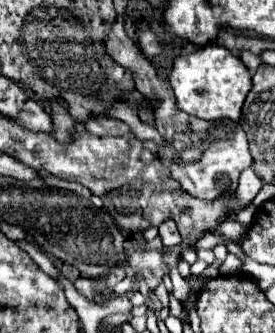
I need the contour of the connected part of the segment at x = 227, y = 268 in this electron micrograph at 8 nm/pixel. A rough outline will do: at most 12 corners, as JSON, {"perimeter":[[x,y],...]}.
{"perimeter":[[231,252],[221,262],[221,274],[235,274],[241,270],[241,260]]}

